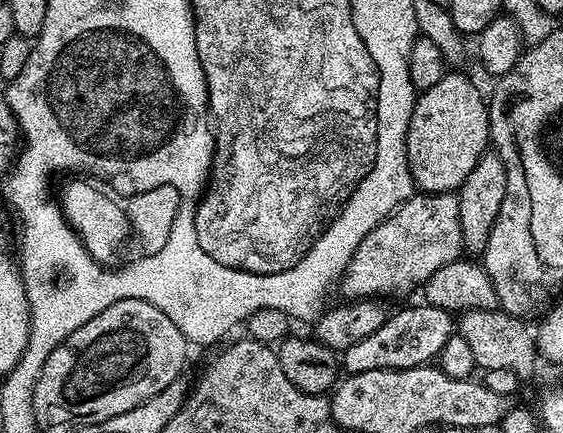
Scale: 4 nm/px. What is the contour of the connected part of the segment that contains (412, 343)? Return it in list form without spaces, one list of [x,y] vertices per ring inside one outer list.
[[[426,303],[418,304],[411,305],[392,317],[388,316],[377,327],[377,331],[373,331],[373,335],[342,350],[342,368],[347,368],[346,372],[352,374],[374,369],[417,369],[434,362],[453,335],[453,317],[446,309],[438,309]]]

